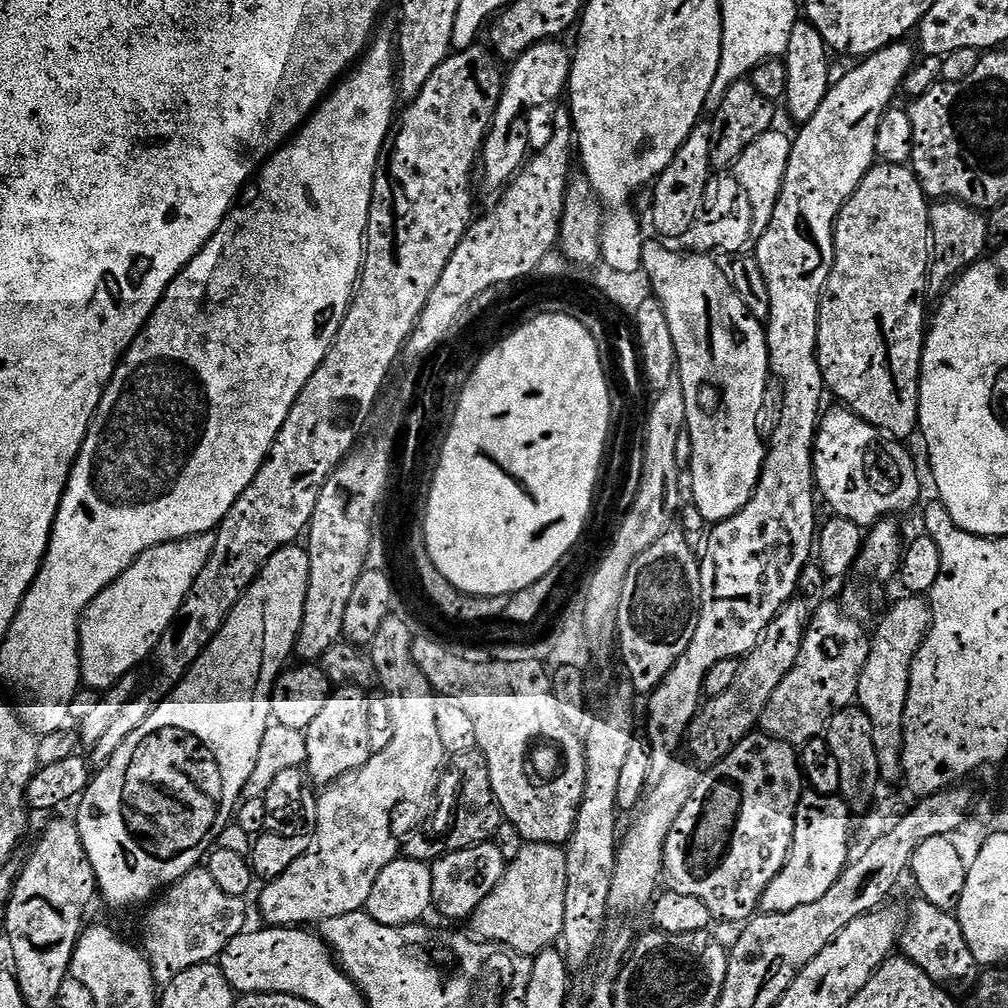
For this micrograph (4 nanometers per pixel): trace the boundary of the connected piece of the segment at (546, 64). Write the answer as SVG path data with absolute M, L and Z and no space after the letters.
M559 39L543 40L541 44L530 46L530 50L526 50L526 54L522 54L511 65L512 68L507 69L506 79L502 84L500 101L498 102L498 110L492 119L492 128L488 132L488 137L484 140L484 150L482 153L482 165L484 164L484 188L488 192L499 193L508 187L512 182L513 176L524 167L529 155L528 140L524 135L528 132L528 112L532 112L535 108L540 108L547 102L548 96L565 95L568 86L568 75L572 69L572 52Z

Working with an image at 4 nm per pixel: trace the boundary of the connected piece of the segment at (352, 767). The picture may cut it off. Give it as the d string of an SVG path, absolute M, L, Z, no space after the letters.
M344 686L341 688L344 689L341 690L340 696L333 695L322 714L318 714L318 718L306 729L306 739L308 741L306 772L308 768L309 773L307 772L307 775L309 777L312 775L313 778L311 777L311 779L313 781L321 780L321 785L324 786L366 766L374 755L374 747L372 748L372 704L368 700L355 700L352 697L353 689L351 687Z

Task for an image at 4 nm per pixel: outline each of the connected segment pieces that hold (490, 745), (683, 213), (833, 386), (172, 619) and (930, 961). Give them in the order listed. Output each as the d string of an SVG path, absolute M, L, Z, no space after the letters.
M528 680L528 712L520 712L520 716L512 716L512 724L477 723L477 749L484 752L484 763L490 774L491 790L495 795L497 807L503 819L516 828L521 841L532 844L565 845L571 839L580 812L581 802L585 796L585 784L588 766L585 758L583 737L568 724L565 716L565 705L561 697L552 700L548 696L548 688L540 692L532 680Z
M701 122L696 125L690 138L686 138L674 162L670 162L670 166L666 166L664 173L654 181L656 193L652 196L652 224L656 227L657 237L669 236L676 240L679 236L686 235L692 227L697 227L708 181L713 176L712 125Z
M877 162L862 178L858 190L844 204L844 209L836 219L836 257L830 270L830 278L824 287L820 299L820 321L818 322L818 342L816 343L816 361L820 364L820 373L824 375L827 391L837 396L841 405L847 406L870 422L881 432L893 438L905 438L917 431L920 422L920 367L924 357L924 338L926 335L926 316L924 320L924 295L930 292L930 237L932 227L928 221L929 197L924 195L920 179L911 167L903 164Z
M203 532L185 540L171 540L146 550L129 568L98 596L82 617L80 631L82 680L92 688L107 690L125 679L148 655L157 651L162 637L175 625L180 607L194 582L214 554L216 532Z
M926 899L917 900L916 909L913 910L912 916L910 912L910 919L898 941L899 947L904 947L903 955L941 986L957 988L960 992L966 991L965 993L975 989L982 975L982 968L976 963L974 954L970 954L970 946L962 934L959 919L952 912L935 908Z

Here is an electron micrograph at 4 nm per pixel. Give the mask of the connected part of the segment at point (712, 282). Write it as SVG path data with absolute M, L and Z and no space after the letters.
M656 238L649 239L644 246L643 270L649 275L652 283L652 291L655 299L660 301L662 310L666 314L666 322L670 322L670 338L674 338L676 347L676 362L678 365L678 379L682 382L682 394L686 394L686 436L692 439L692 500L700 511L704 520L719 522L728 520L738 510L742 510L752 500L756 493L756 487L760 481L760 475L764 469L764 457L766 455L766 444L760 436L760 420L763 414L763 399L766 393L766 386L770 379L770 365L768 363L768 338L766 328L761 321L752 316L747 306L743 304L742 298L736 293L732 285L729 273L724 272L708 256L695 256L692 252L671 252L663 248L661 241Z

